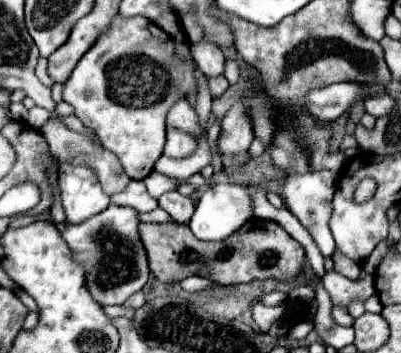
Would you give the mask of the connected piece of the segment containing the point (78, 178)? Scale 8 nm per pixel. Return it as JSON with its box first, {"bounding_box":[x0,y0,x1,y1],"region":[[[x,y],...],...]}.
{"bounding_box":[58,164,110,221],"region":[[[60,164],[58,186],[64,199],[66,221],[84,221],[110,205],[110,197],[102,191],[96,171],[88,165]]]}

